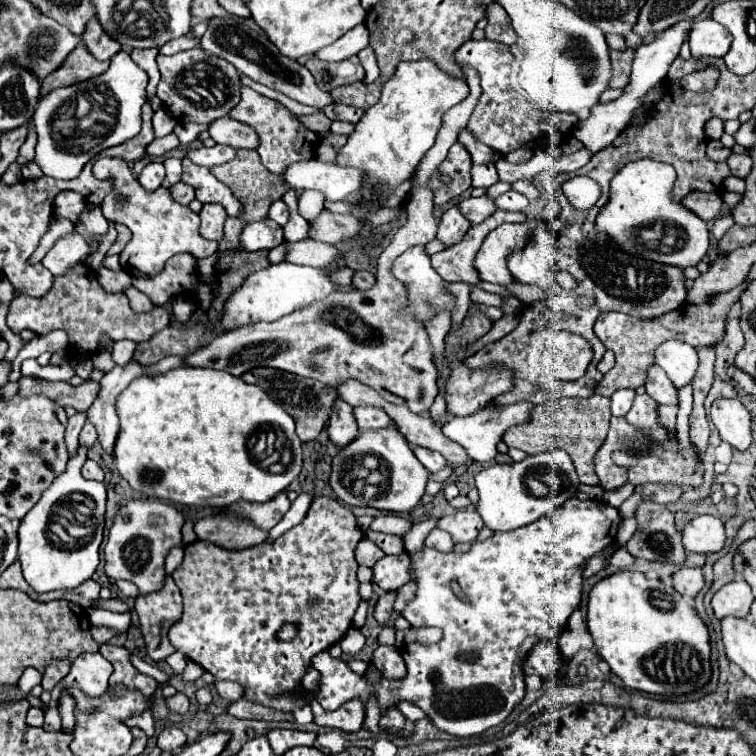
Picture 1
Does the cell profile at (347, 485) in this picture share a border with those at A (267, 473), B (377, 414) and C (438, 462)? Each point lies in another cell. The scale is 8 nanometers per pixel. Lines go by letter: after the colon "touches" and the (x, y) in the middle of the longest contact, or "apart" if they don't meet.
A: apart
B: touches (375, 429)
C: touches (419, 460)

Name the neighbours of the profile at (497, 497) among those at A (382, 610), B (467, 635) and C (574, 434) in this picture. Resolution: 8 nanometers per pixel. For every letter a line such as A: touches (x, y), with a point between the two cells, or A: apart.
A: apart
B: touches (520, 526)
C: touches (567, 453)

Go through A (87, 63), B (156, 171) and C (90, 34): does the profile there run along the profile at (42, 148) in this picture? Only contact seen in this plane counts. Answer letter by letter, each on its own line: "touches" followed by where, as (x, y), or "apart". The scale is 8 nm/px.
A: touches (77, 83)
B: apart
C: touches (114, 54)

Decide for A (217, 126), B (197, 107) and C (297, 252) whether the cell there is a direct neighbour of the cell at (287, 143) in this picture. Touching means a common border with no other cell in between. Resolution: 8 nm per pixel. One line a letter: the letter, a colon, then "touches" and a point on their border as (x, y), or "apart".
A: touches (248, 126)
B: touches (238, 101)
C: apart

